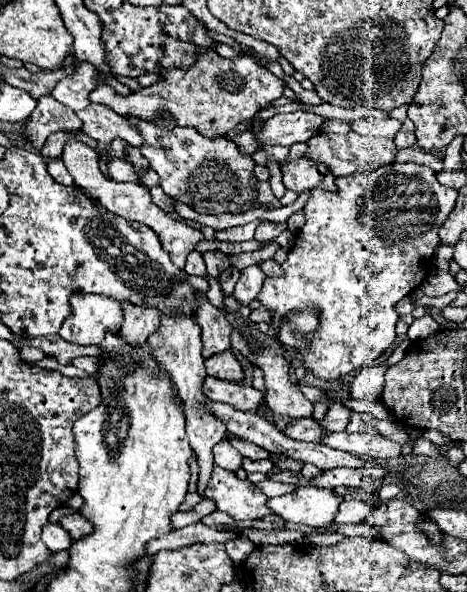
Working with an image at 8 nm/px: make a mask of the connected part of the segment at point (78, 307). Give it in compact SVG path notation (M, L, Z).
M74 294L70 298L72 314L64 320L60 336L66 342L88 346L100 344L106 332L120 334L122 306L112 298L100 298L98 294Z

